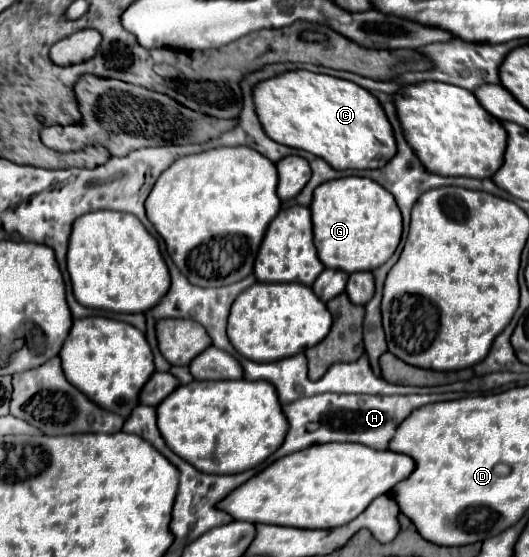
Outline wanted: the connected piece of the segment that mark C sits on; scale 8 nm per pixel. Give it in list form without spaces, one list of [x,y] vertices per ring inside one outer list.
[[[308,70],[284,72],[258,82],[252,88],[252,100],[270,140],[320,156],[336,170],[380,168],[396,152],[392,126],[378,100],[354,82]]]

